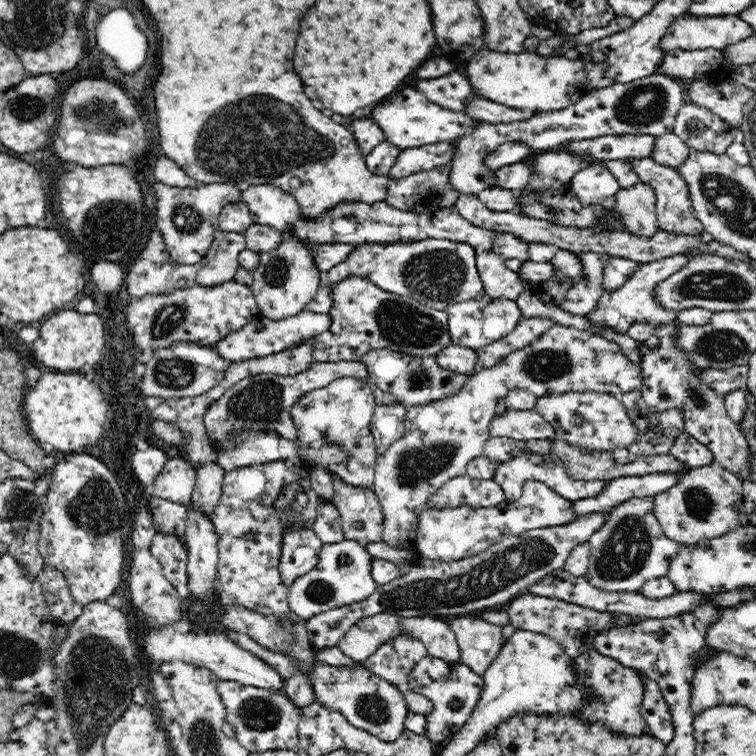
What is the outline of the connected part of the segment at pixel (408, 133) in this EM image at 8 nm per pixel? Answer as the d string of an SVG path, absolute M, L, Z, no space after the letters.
M407 87L394 96L389 96L386 101L371 110L369 117L378 124L385 140L397 146L400 151L425 144L452 142L454 139L472 134L483 122L469 117L465 112L442 108L440 104L430 102L423 92L415 87Z

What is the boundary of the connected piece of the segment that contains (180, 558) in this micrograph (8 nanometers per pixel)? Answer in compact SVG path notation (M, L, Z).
M157 532L152 538L151 553L160 561L166 580L184 598L187 592L187 549L178 536Z

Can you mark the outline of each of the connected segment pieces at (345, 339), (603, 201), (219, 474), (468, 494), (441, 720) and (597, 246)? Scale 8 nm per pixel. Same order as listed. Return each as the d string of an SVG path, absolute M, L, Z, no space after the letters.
M346 278L334 286L333 308L329 312L332 324L326 332L315 337L312 359L319 363L334 363L340 360L361 362L370 350L389 348L411 356L432 356L451 345L449 317L446 311L430 308L413 298L389 293L372 281L362 278Z
M594 162L584 170L580 170L571 180L569 187L584 205L609 205L618 193L620 186L610 170L603 164Z
M206 462L196 468L196 482L191 494L195 510L211 516L222 492L222 483L227 472L216 462Z
M465 475L447 480L436 492L431 493L428 503L434 510L462 506L477 509L500 506L506 500L504 488L494 479L478 480Z
M426 655L409 677L409 685L414 692L423 695L432 701L433 710L426 717L426 734L433 744L438 744L452 738L455 732L471 718L474 708L477 706L483 689L483 677L474 673L470 667L461 664L449 664Z
M462 195L456 204L453 206L458 213L460 213L468 222L474 226L482 227L496 233L510 233L520 240L530 243L545 243L553 244L560 249L566 249L570 252L593 252L593 253L606 253L611 257L622 256L628 260L634 260L639 264L646 264L650 261L660 260L669 256L684 255L694 248L700 248L705 242L714 242L706 237L700 236L682 236L675 235L674 233L659 231L652 237L634 236L627 231L615 232L600 232L588 229L580 229L566 225L556 224L552 221L532 218L526 215L519 214L518 212L497 212L489 210L476 195Z

